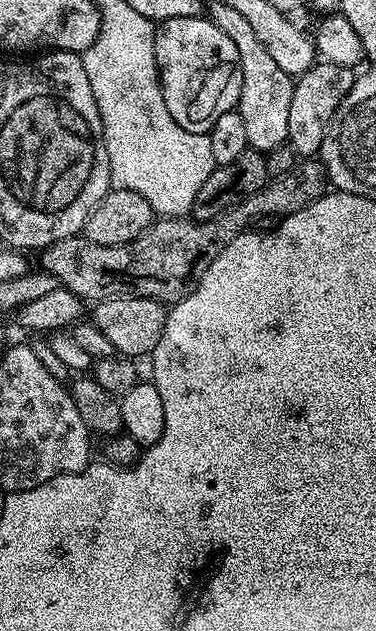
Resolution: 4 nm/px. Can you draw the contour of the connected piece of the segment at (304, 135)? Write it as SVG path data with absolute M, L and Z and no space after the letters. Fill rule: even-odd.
M317 61L305 74L295 79L292 87L292 103L290 104L290 132L288 142L297 155L316 156L322 148L322 136L326 136L326 128L334 116L334 112L342 104L342 100L350 92L354 81L354 70L351 66L330 64Z

